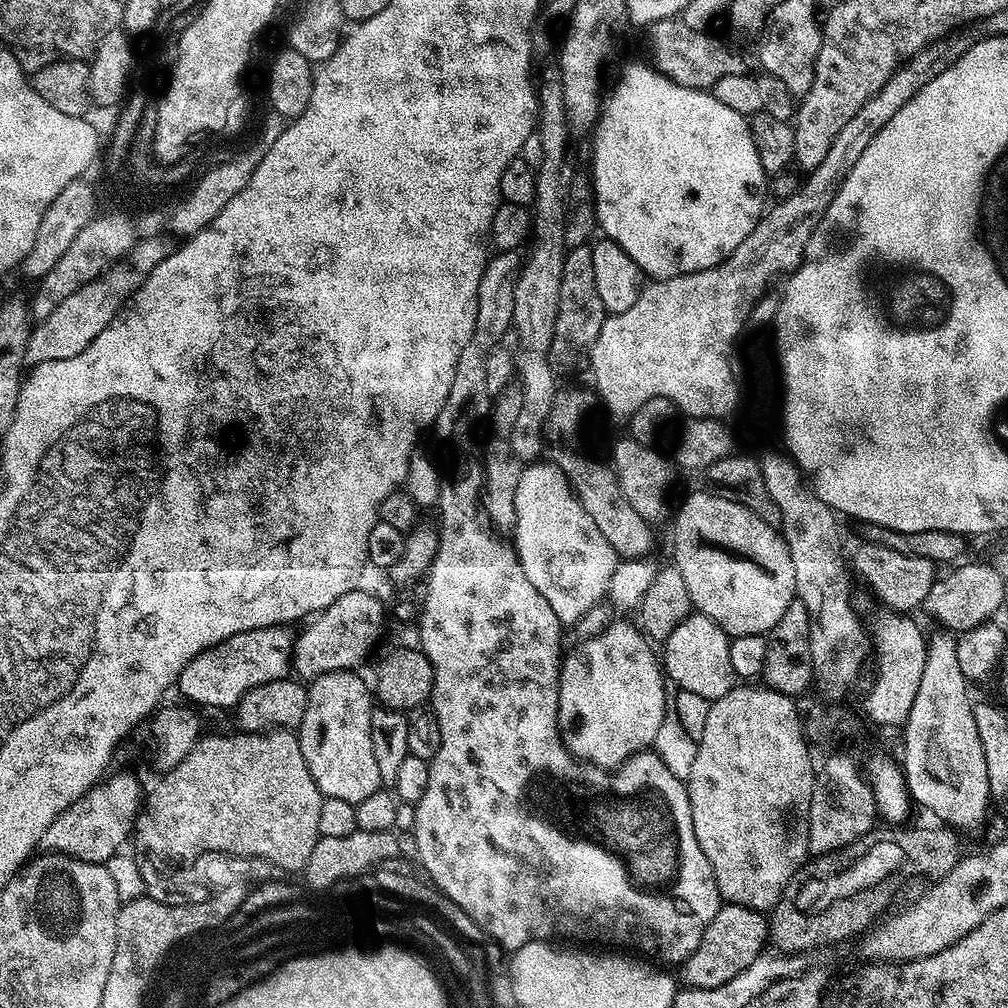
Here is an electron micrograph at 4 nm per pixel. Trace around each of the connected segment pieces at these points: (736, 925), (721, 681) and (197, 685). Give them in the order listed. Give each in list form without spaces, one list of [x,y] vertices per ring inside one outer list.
[[[725,903],[718,914],[714,914],[714,922],[706,926],[706,934],[702,934],[698,950],[694,950],[690,958],[684,960],[678,972],[679,979],[690,988],[722,986],[722,982],[730,982],[734,974],[742,974],[742,970],[746,970],[746,966],[750,966],[750,962],[754,962],[754,958],[765,951],[768,943],[768,916],[765,913]]]
[[[693,614],[674,626],[674,634],[662,642],[662,668],[667,679],[703,702],[722,698],[734,686],[730,666],[730,637],[708,616]]]
[[[275,624],[269,628],[258,630],[246,630],[226,638],[220,644],[207,648],[202,654],[198,654],[184,667],[178,681],[178,689],[193,705],[201,704],[204,708],[228,708],[235,709],[235,706],[244,695],[254,686],[262,686],[266,682],[285,679],[293,671],[292,667],[292,646],[294,643],[294,632],[291,627]]]

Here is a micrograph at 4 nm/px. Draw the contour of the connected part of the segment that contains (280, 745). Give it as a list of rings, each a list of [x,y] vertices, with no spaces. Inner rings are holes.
[[[278,728],[271,732],[241,732],[237,731],[236,736],[208,736],[205,735],[199,742],[192,747],[190,754],[178,762],[178,766],[167,769],[164,776],[152,788],[152,793],[147,793],[146,803],[141,807],[134,825],[134,844],[140,847],[138,859],[142,878],[144,883],[151,882],[152,889],[147,891],[147,895],[155,900],[160,896],[160,888],[164,888],[164,876],[172,876],[180,864],[188,864],[192,856],[198,858],[196,852],[203,854],[206,851],[226,852],[234,856],[257,856],[258,858],[268,859],[276,863],[278,867],[284,868],[285,873],[299,873],[306,866],[310,854],[314,854],[314,846],[320,840],[320,831],[318,830],[318,817],[322,815],[322,802],[324,797],[321,796],[314,778],[310,778],[310,770],[306,766],[306,758],[302,758],[302,746],[300,737],[295,731]]]

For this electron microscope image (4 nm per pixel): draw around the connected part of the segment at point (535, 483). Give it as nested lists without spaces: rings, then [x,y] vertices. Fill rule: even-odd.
[[[529,463],[522,470],[522,478],[518,478],[514,547],[517,558],[522,562],[522,570],[526,570],[526,578],[534,582],[534,590],[538,590],[538,594],[542,594],[546,602],[550,602],[550,610],[558,614],[561,625],[572,626],[582,618],[582,614],[589,612],[594,605],[607,597],[610,578],[614,578],[618,557],[614,546],[610,546],[610,542],[602,538],[598,526],[594,526],[594,518],[586,514],[559,463],[544,463]]]

